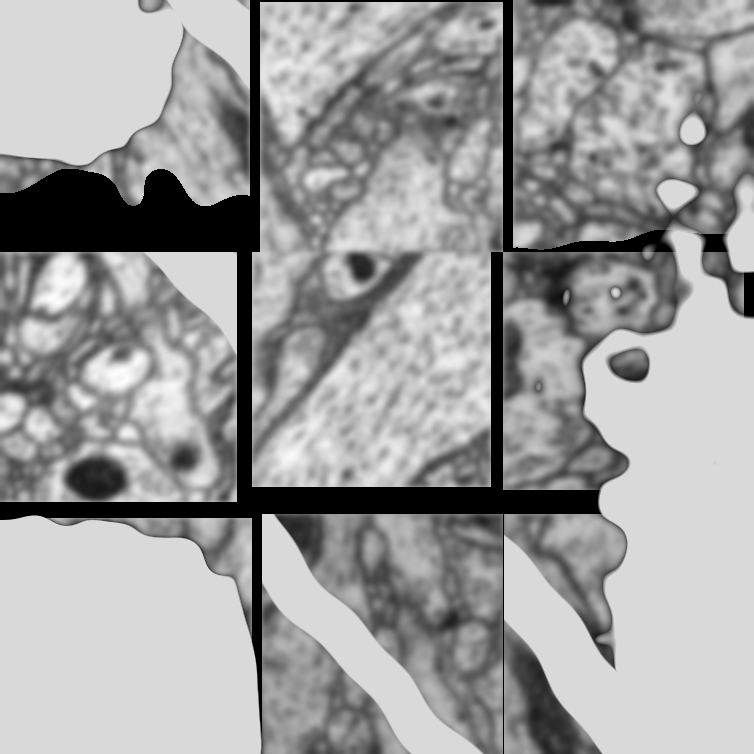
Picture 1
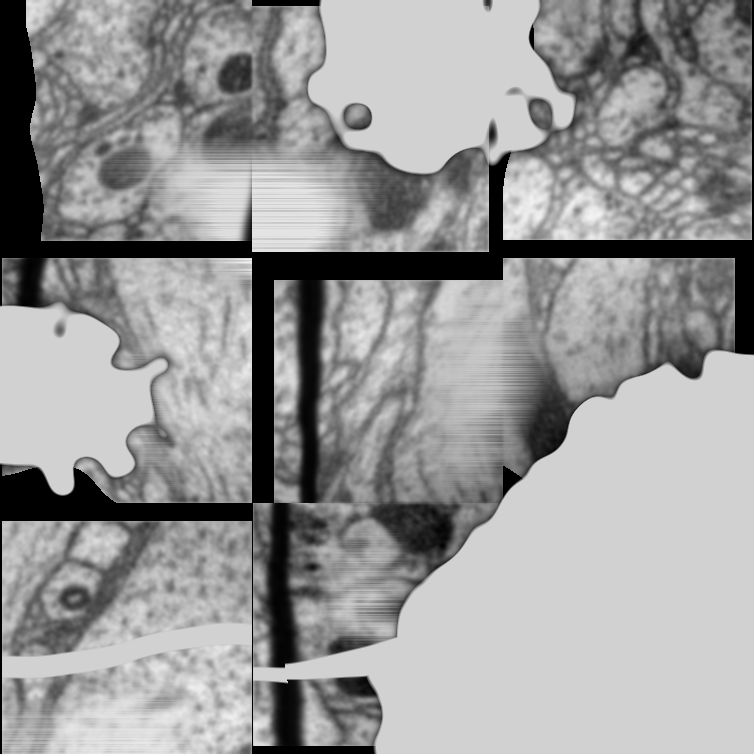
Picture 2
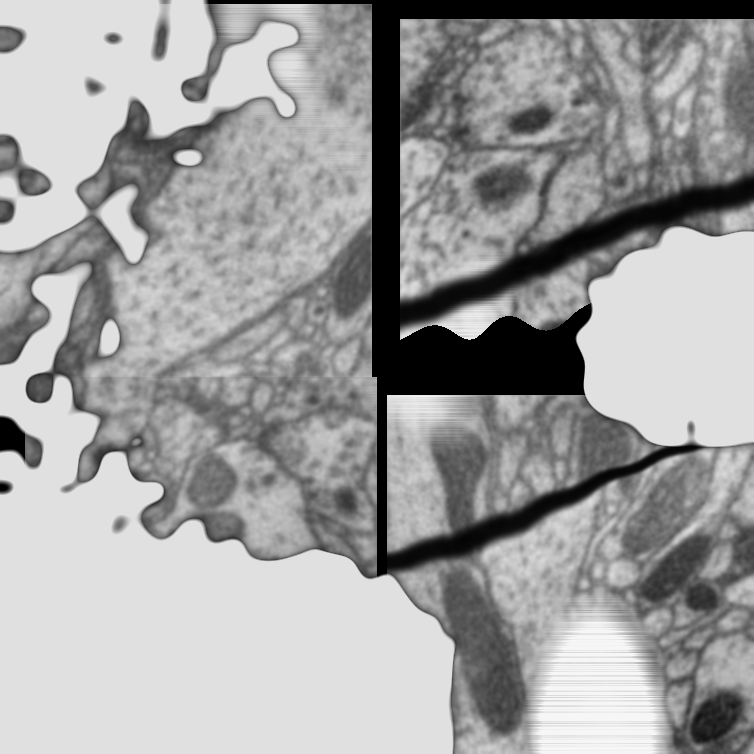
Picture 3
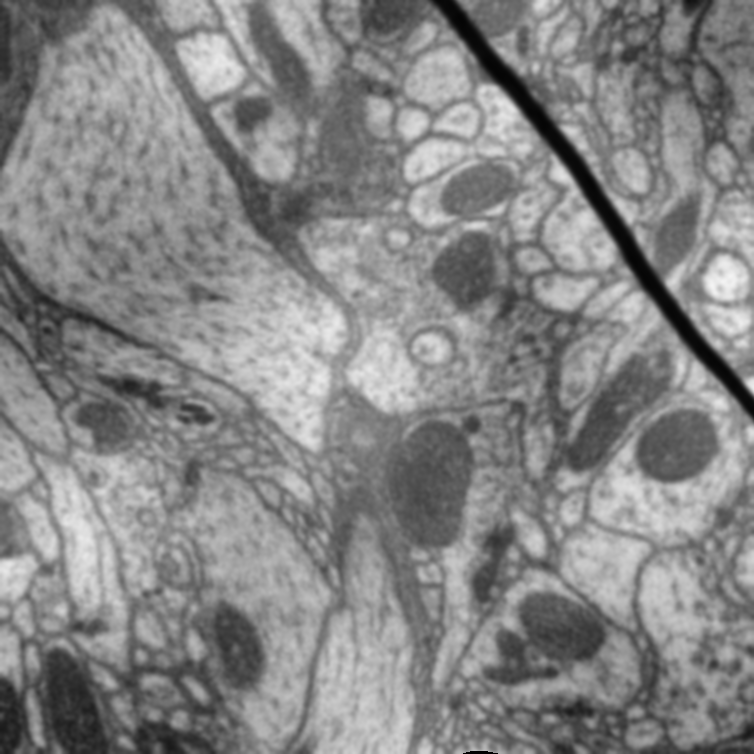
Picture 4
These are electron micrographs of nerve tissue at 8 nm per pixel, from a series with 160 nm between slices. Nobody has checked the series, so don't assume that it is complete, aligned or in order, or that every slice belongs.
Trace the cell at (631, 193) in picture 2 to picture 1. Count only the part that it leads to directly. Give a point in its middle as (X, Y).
(10, 409)

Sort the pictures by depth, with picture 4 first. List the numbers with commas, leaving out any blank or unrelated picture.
4, 1, 3, 2

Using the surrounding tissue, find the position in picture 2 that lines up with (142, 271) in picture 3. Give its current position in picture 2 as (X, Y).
(284, 72)

